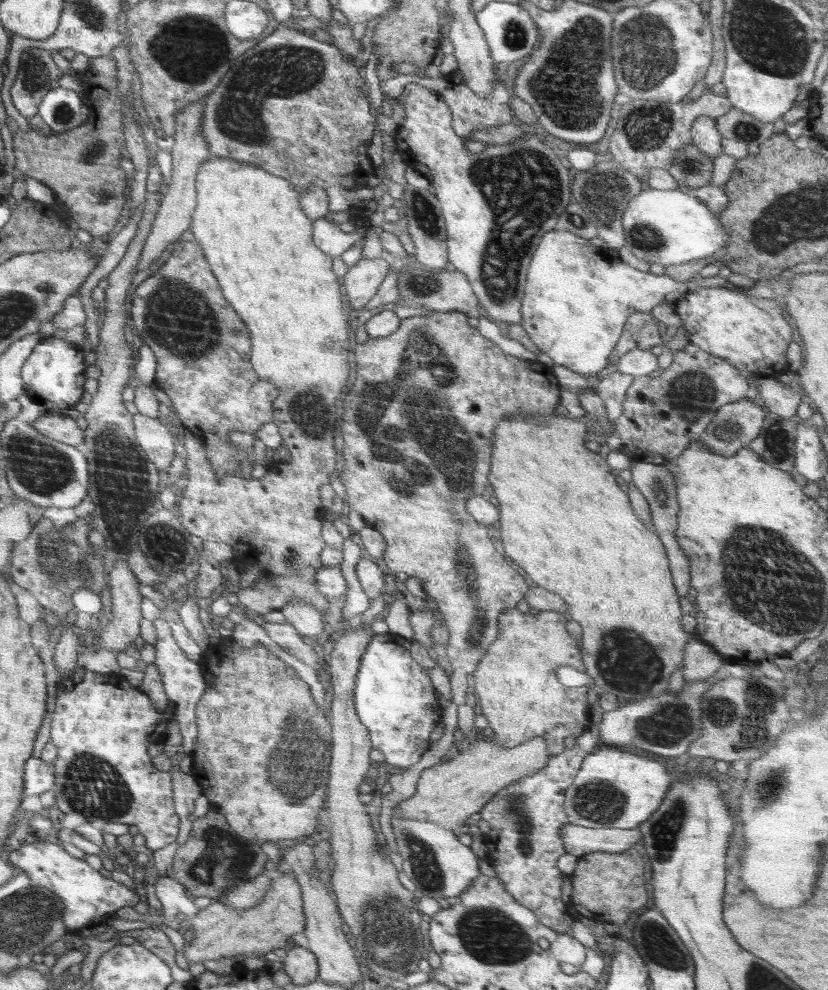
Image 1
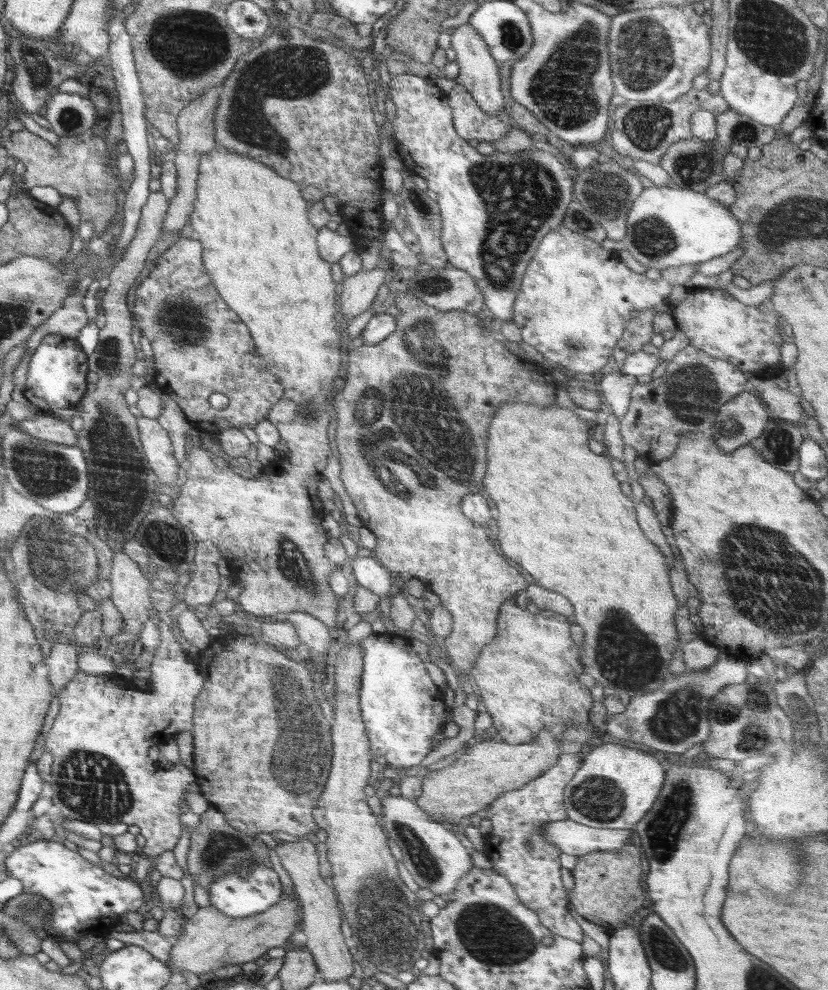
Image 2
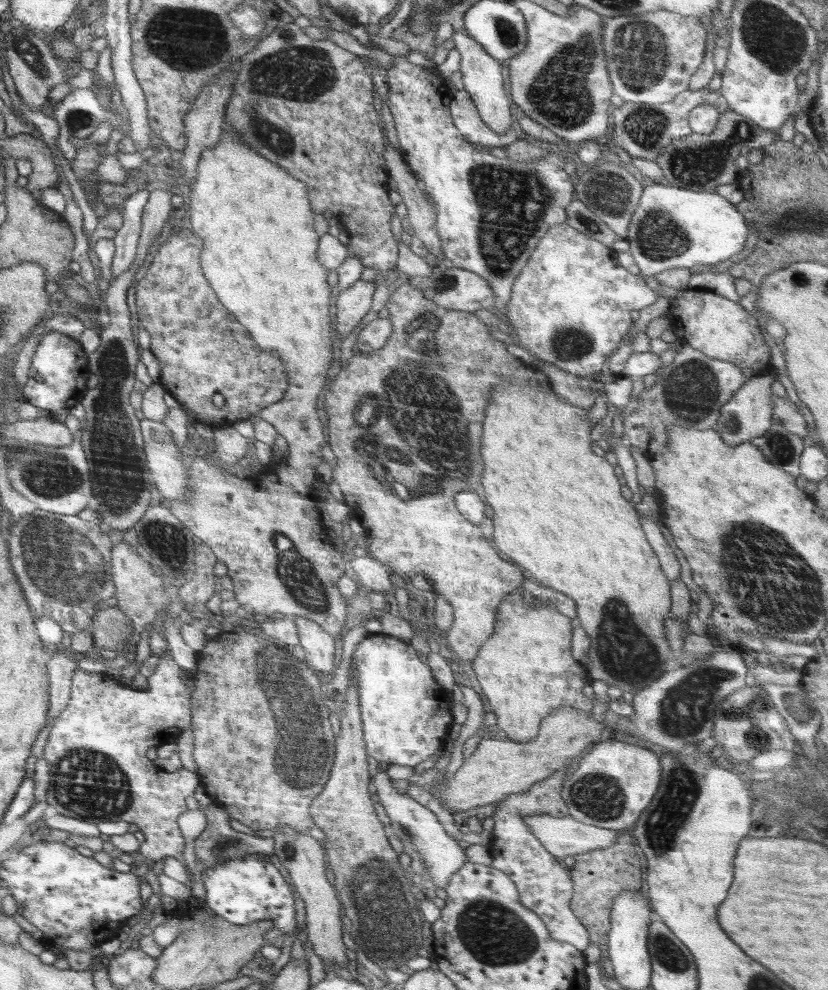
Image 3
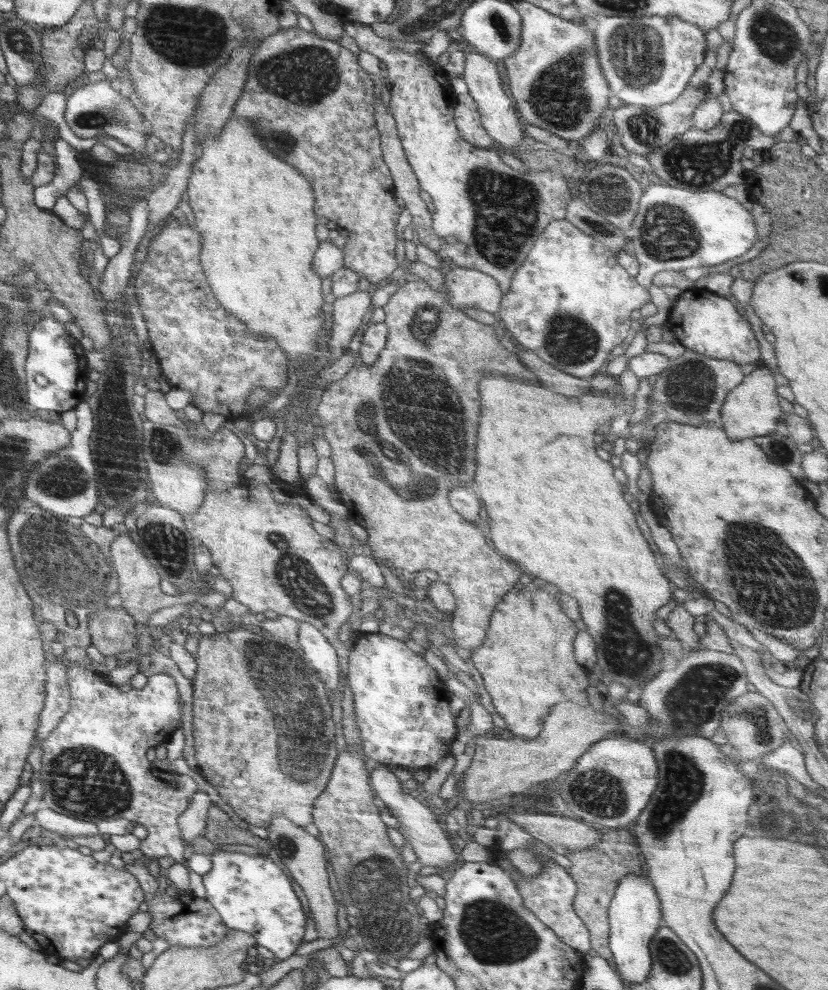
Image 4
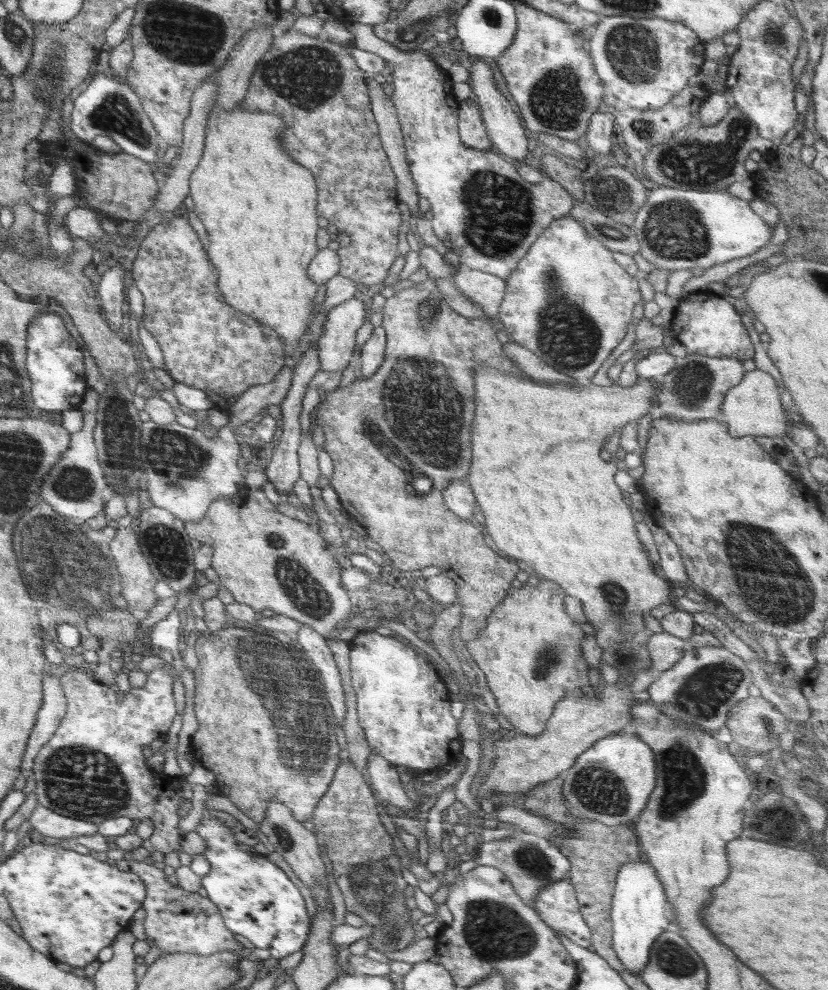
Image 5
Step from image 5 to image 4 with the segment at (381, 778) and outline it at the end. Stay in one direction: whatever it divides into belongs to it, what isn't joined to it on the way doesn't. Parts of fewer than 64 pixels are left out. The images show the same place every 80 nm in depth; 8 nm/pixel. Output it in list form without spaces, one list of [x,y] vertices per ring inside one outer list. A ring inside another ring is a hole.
[[[382,764],[369,773],[369,783],[376,796],[379,796],[386,805],[387,810],[394,815],[400,823],[399,831],[404,838],[412,844],[414,852],[425,866],[439,868],[436,874],[448,877],[445,873],[446,866],[450,866],[458,858],[458,849],[452,843],[448,834],[437,823],[434,812],[422,805],[419,800],[406,794],[401,787],[401,781]]]

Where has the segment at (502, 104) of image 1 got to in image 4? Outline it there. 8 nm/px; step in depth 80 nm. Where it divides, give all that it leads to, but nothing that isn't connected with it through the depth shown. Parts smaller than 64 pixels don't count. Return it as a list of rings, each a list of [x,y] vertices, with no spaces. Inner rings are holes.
[[[460,94],[454,107],[454,123],[459,135],[477,148],[496,148],[496,142],[482,127],[476,102],[468,94]]]

